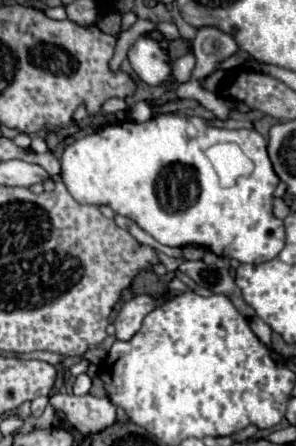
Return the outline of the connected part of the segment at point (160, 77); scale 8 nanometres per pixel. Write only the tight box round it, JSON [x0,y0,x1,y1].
[128,38,172,84]

